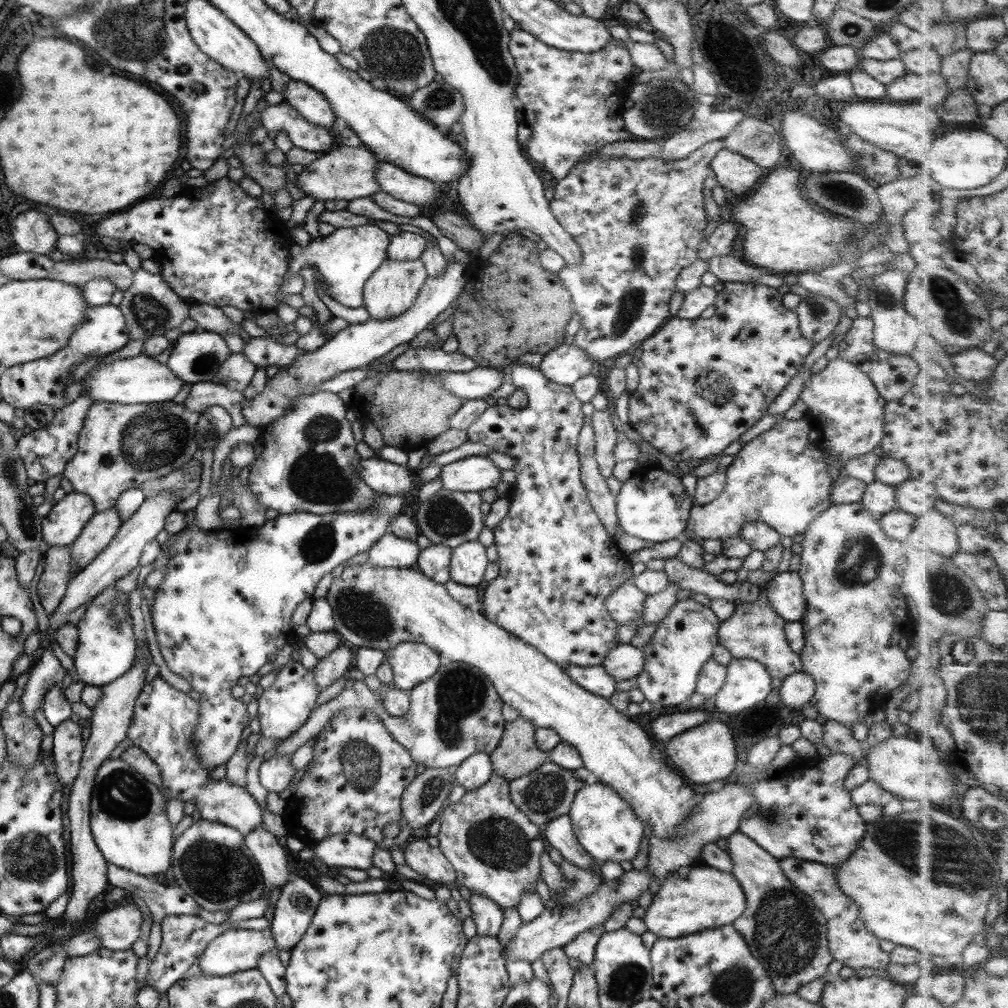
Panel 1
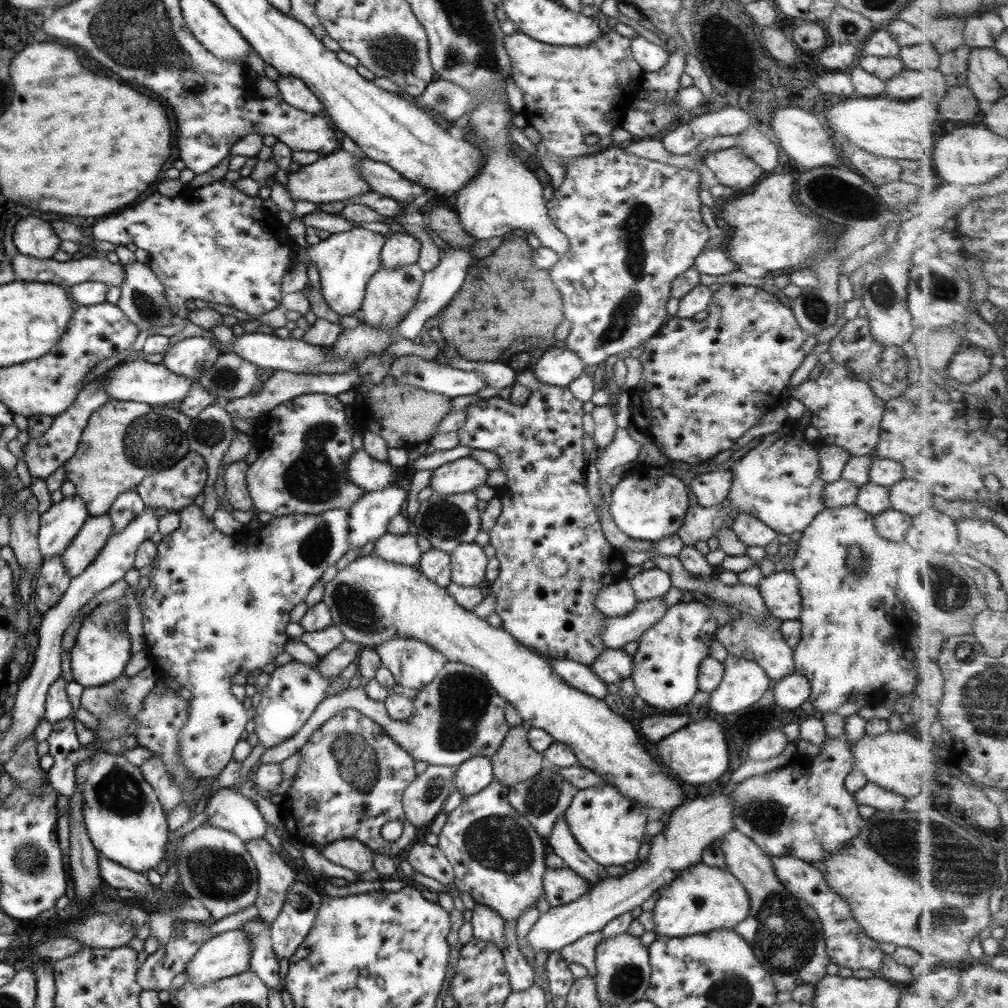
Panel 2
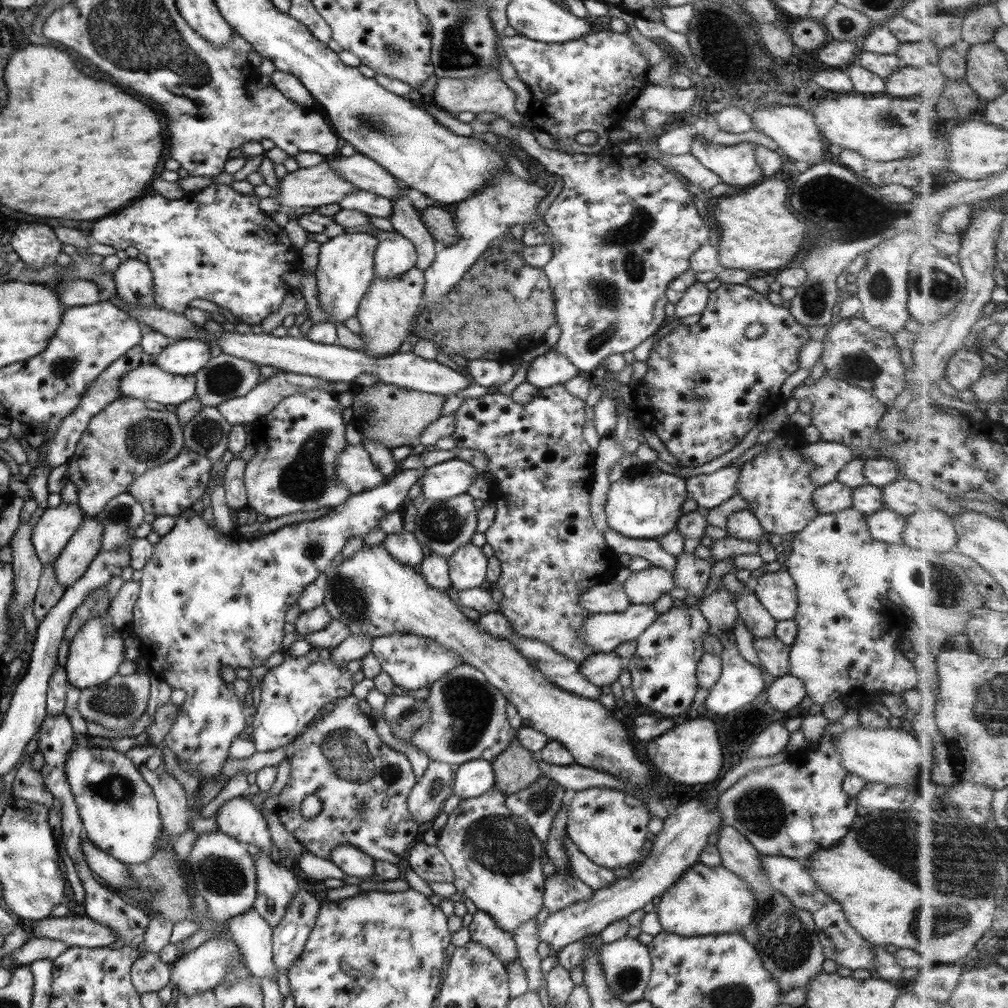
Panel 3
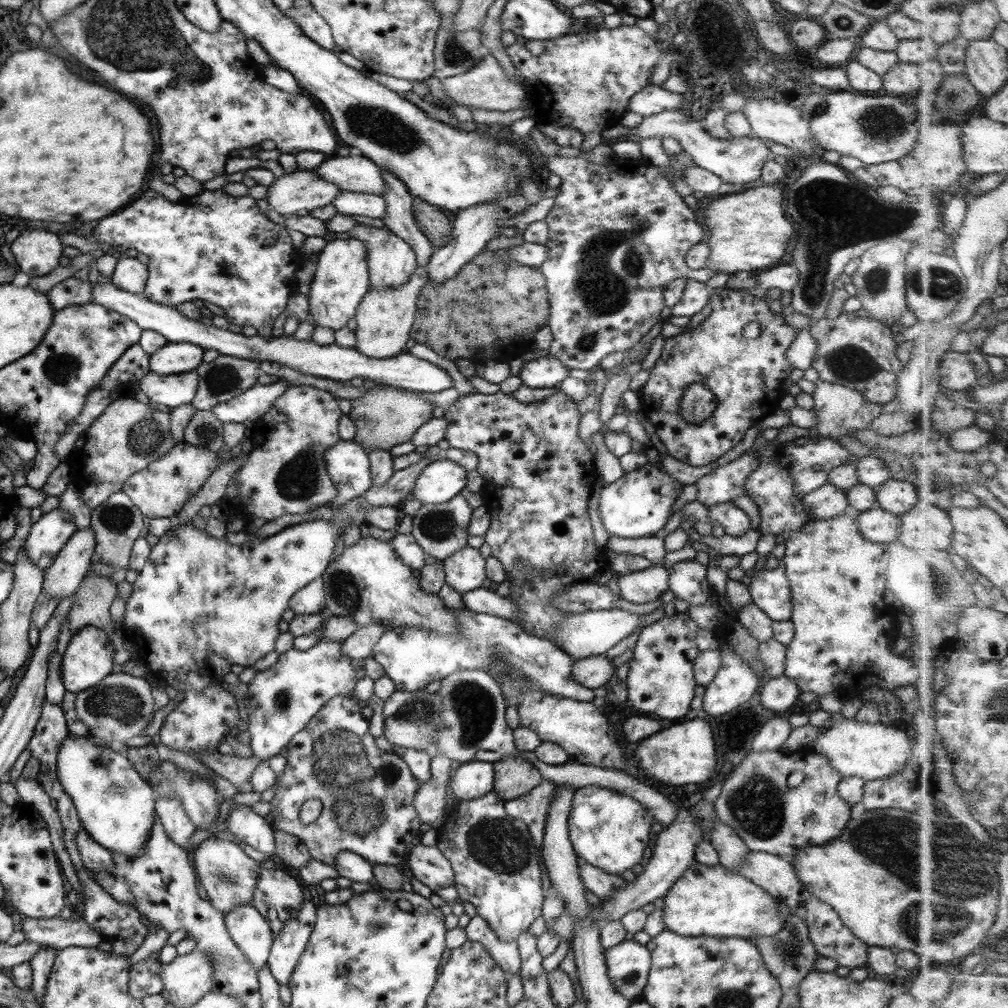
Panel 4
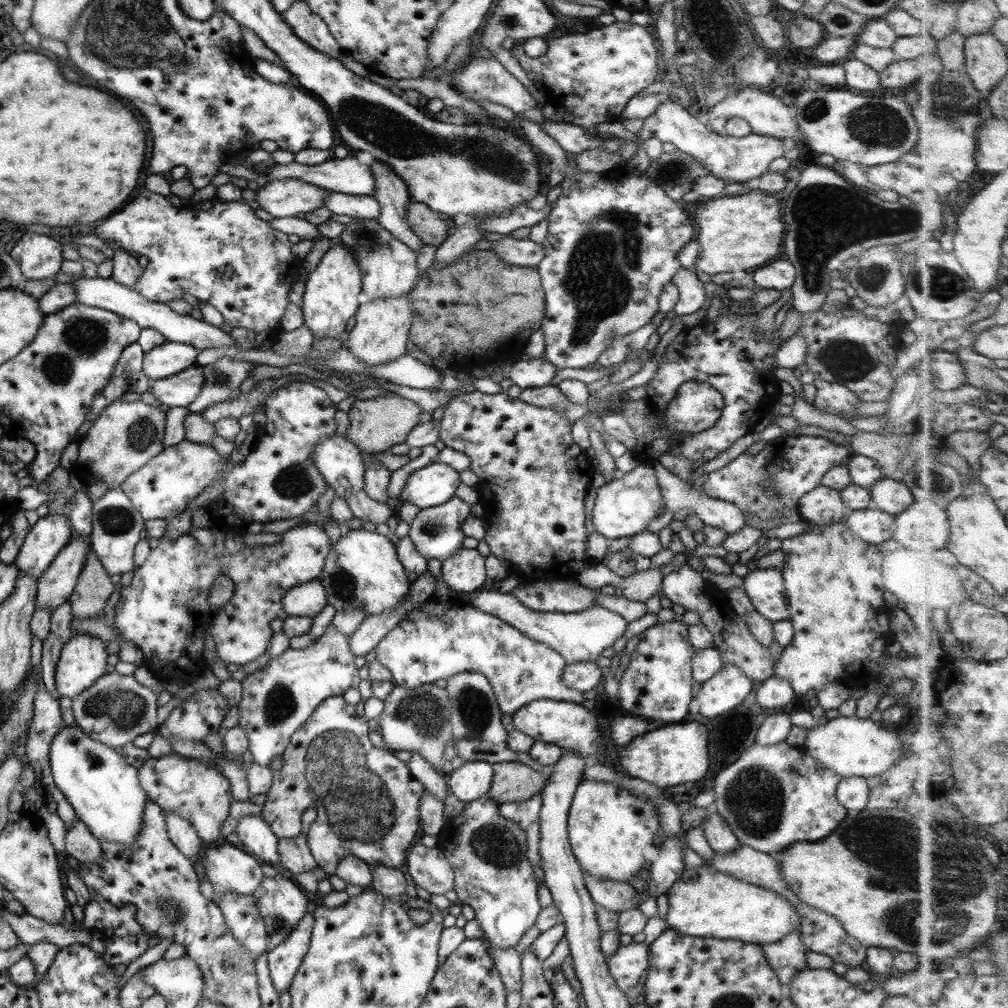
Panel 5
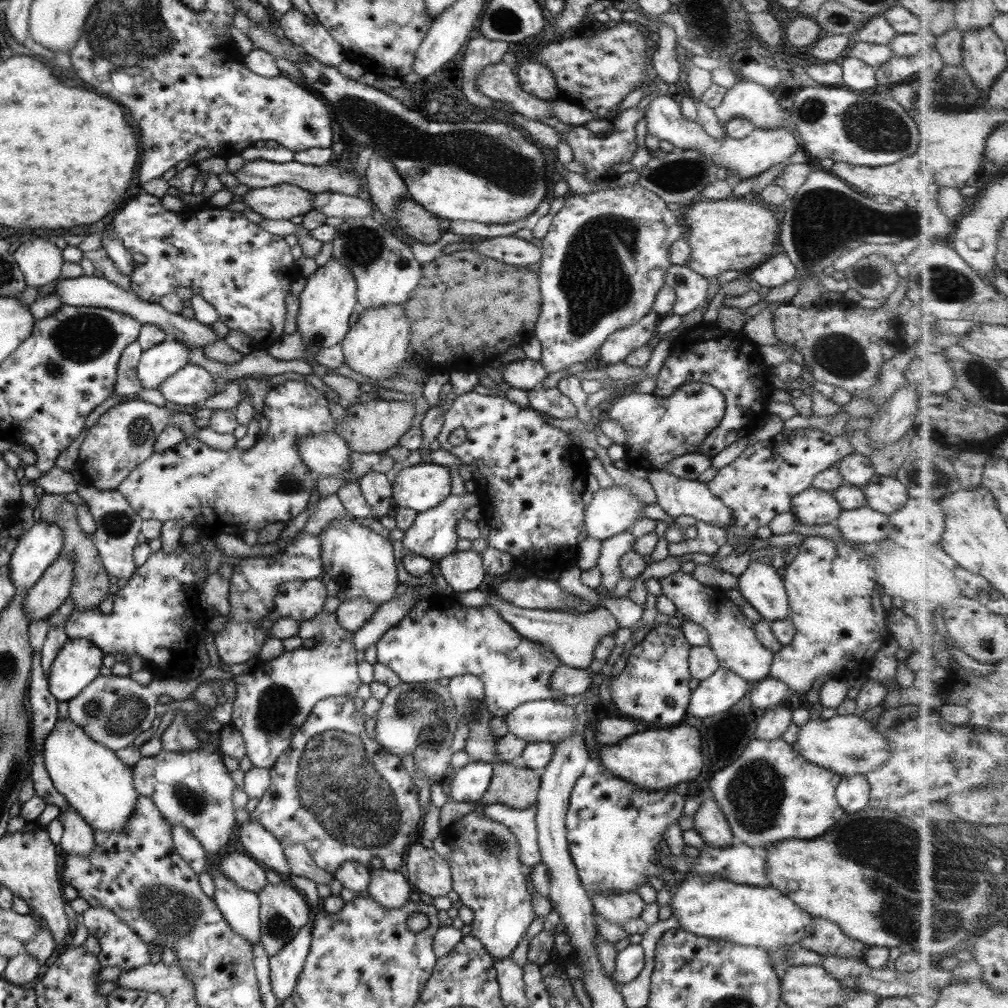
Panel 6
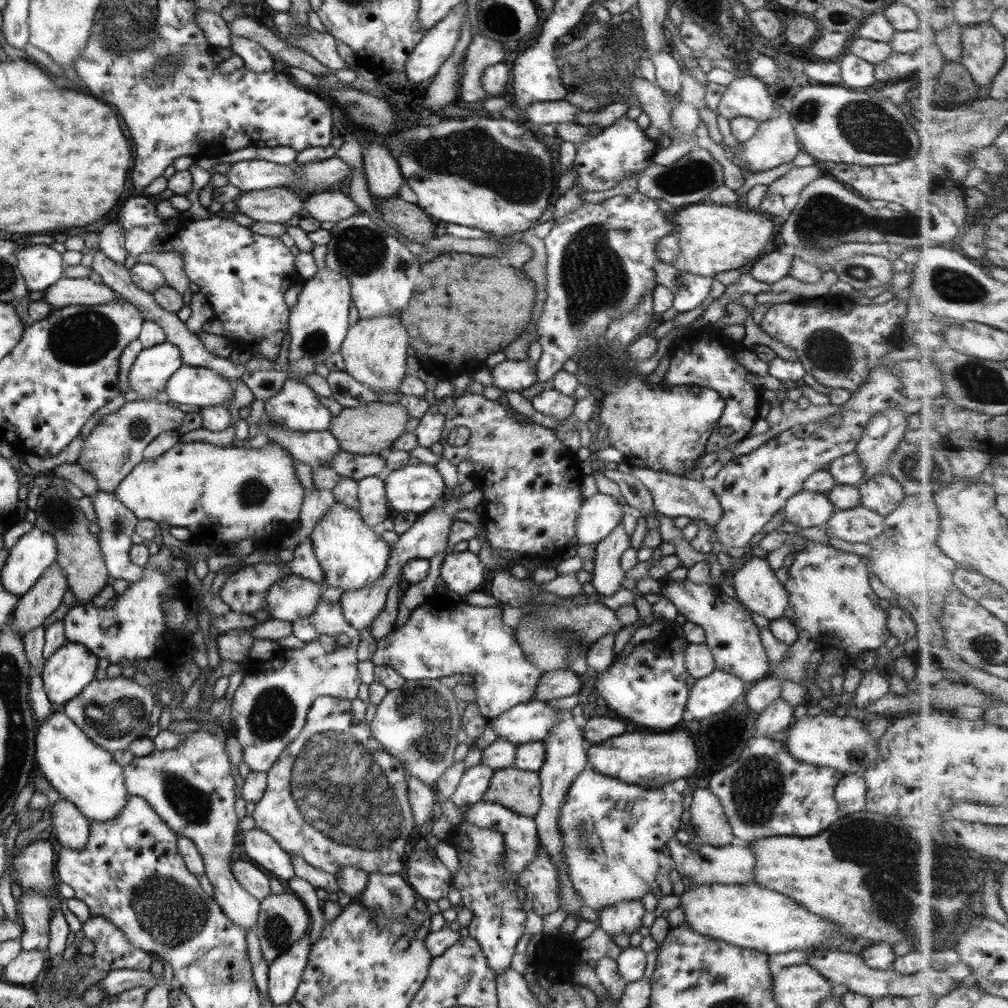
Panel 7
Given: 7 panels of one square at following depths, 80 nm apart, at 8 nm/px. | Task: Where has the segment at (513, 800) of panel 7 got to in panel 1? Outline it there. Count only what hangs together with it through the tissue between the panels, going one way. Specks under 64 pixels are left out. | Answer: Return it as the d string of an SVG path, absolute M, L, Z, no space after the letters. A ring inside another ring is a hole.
M522 716L506 722L502 739L489 755L492 774L515 780L548 760L548 753L537 748L533 733L534 726Z

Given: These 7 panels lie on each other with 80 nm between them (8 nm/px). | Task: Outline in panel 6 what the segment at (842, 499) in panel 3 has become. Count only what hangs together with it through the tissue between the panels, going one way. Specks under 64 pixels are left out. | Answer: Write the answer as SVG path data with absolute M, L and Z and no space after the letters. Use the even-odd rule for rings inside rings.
M811 486L791 498L791 512L796 523L803 526L832 524L841 512L831 493Z

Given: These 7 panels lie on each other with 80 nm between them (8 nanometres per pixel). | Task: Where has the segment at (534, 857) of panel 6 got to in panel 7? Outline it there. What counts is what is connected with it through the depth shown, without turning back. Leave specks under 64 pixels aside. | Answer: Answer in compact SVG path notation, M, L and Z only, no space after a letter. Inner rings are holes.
M479 801L467 806L467 810L462 814L462 822L468 822L477 828L493 828L497 833L501 834L501 837L503 837L503 851L505 851L505 854L503 854L503 859L505 859L503 867L505 867L505 871L509 873L511 879L517 879L529 862L535 860L533 856L535 856L535 850L537 850L538 837L536 836L536 824L533 817L521 816L511 812L499 803Z

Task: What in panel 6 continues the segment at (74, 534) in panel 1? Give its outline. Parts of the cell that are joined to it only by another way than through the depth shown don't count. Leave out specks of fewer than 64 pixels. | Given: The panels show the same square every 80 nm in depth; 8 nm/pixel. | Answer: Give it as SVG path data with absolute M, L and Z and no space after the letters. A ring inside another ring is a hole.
M32 522L16 540L6 567L16 590L27 590L41 578L43 571L60 556L61 530L57 524Z

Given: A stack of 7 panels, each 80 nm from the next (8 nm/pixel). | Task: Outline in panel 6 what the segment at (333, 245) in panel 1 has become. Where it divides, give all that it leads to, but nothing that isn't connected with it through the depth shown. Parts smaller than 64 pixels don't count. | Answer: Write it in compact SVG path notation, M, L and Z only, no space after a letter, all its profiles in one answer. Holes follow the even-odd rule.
M330 258L324 265L317 267L306 279L298 294L298 309L295 315L295 332L303 344L303 350L311 357L325 348L331 348L345 338L348 331L349 314L355 306L355 279L348 268Z

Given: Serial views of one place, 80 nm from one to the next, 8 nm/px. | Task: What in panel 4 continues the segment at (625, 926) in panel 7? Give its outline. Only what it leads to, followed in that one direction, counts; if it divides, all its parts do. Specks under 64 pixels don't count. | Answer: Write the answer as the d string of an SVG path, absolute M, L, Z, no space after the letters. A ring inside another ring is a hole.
M575 857L575 860L577 860L577 872L579 878L581 878L581 884L601 901L607 901L611 898L611 893L615 893L616 888L623 888L623 885L626 885L617 876L603 873L603 871L585 863L585 861L581 861L577 857Z

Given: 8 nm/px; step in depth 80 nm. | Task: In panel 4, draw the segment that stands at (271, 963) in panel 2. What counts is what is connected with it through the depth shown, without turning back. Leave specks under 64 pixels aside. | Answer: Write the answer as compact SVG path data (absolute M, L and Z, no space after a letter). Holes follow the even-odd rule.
M237 904L229 910L224 918L224 925L231 940L239 947L239 950L247 957L248 964L259 972L263 966L267 966L270 946L273 936L268 922L263 919L251 904Z

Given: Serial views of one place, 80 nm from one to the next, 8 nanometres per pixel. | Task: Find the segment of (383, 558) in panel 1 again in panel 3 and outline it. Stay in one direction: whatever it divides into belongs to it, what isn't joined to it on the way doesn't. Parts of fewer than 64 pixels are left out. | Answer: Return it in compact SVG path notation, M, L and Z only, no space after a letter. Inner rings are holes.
M402 530L400 533L387 535L381 545L401 564L418 566L424 559L421 545L412 532Z

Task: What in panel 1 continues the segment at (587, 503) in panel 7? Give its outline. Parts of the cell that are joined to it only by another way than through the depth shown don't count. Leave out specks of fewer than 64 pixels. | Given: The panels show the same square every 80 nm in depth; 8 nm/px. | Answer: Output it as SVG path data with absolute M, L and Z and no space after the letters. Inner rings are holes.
M639 468L620 486L614 497L615 512L620 529L625 534L641 538L649 544L681 538L692 504L680 477L661 468Z

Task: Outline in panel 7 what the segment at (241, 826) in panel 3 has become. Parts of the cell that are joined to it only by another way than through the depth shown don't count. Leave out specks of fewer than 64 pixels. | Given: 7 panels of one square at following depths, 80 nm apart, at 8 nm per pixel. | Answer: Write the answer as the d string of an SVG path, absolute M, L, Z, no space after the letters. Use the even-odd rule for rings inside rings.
M254 828L243 832L241 836L243 850L253 864L272 873L282 884L294 876L290 856L271 839L269 834Z

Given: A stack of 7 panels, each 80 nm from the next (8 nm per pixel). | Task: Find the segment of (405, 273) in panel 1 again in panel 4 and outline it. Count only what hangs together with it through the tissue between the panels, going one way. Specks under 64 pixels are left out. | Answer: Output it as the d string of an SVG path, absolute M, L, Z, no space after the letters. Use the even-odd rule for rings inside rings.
M426 265L416 266L410 279L397 288L369 289L354 312L356 329L353 331L355 343L352 348L369 359L389 359L404 352L405 342L410 338L408 332L415 318L415 301L419 289L427 280Z

